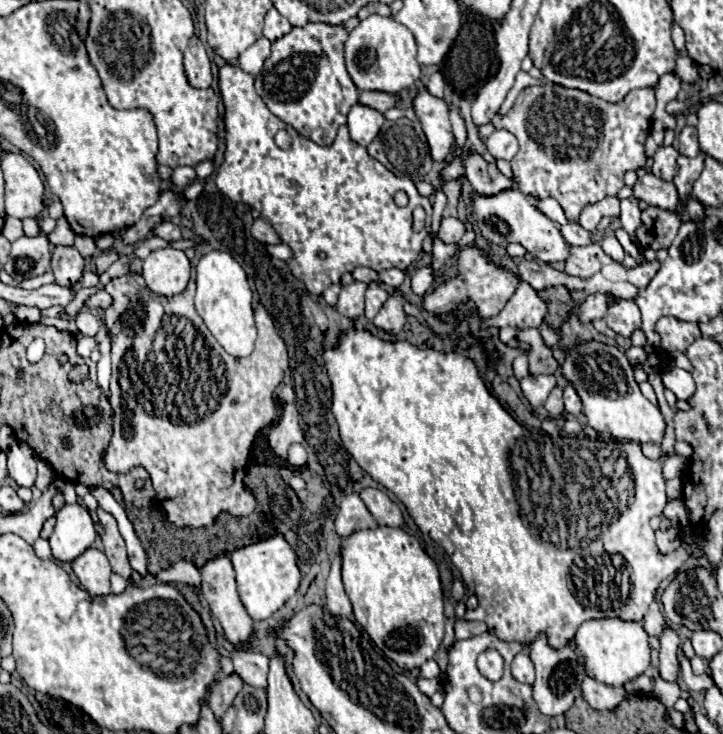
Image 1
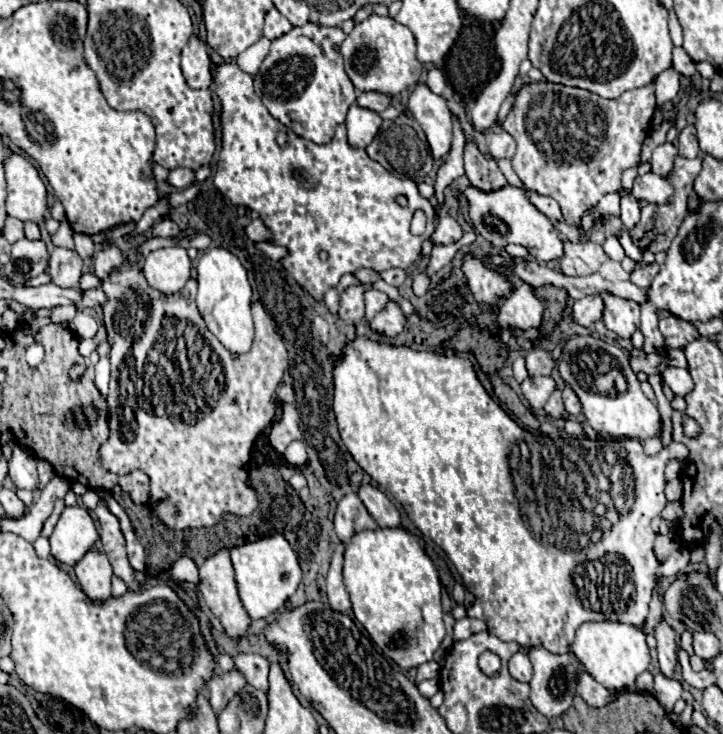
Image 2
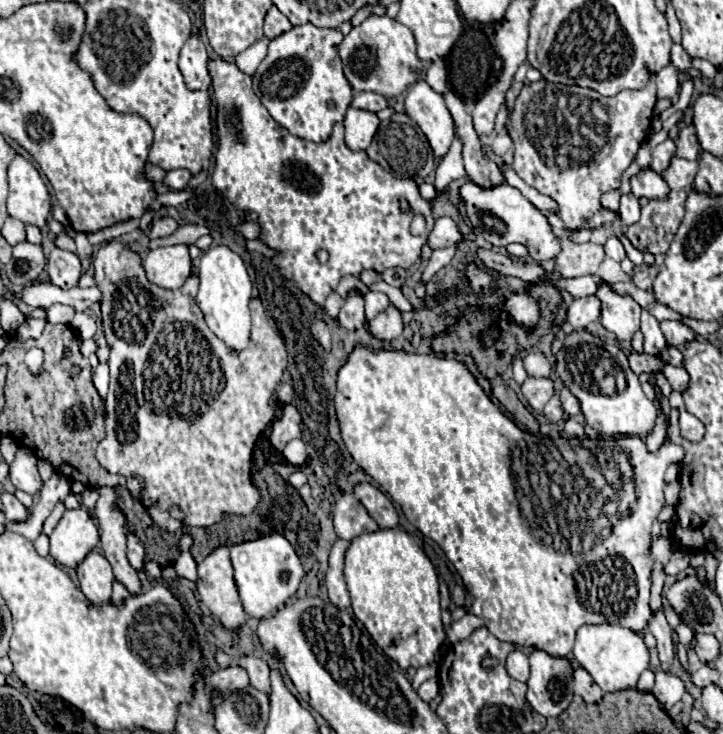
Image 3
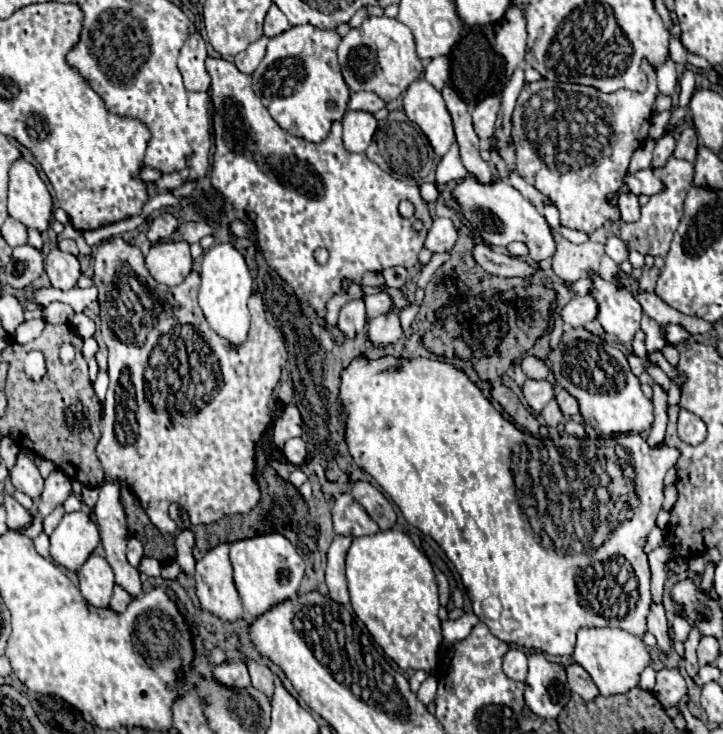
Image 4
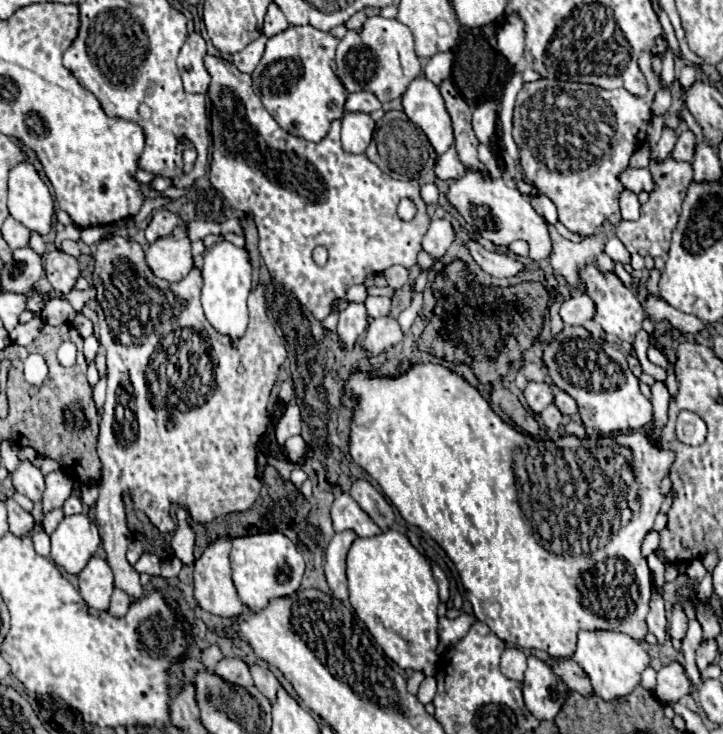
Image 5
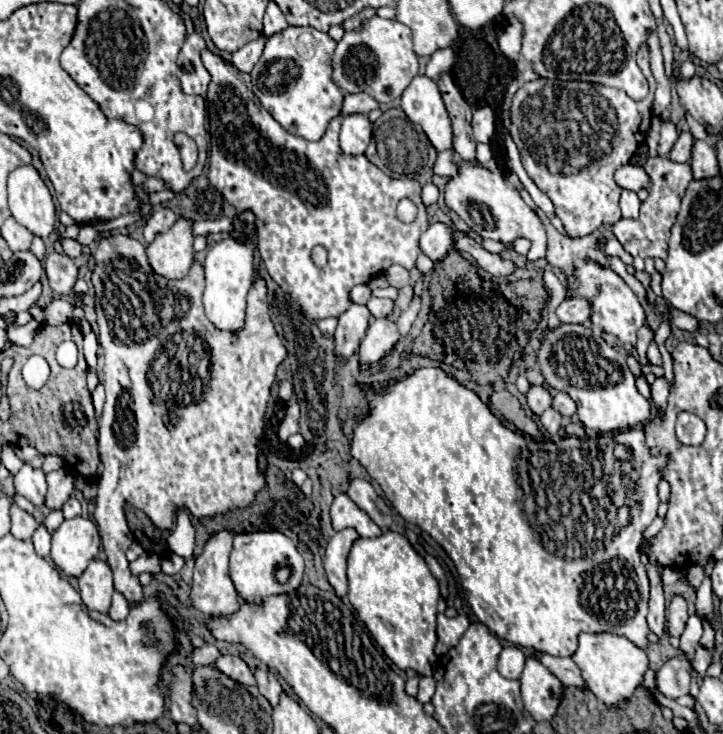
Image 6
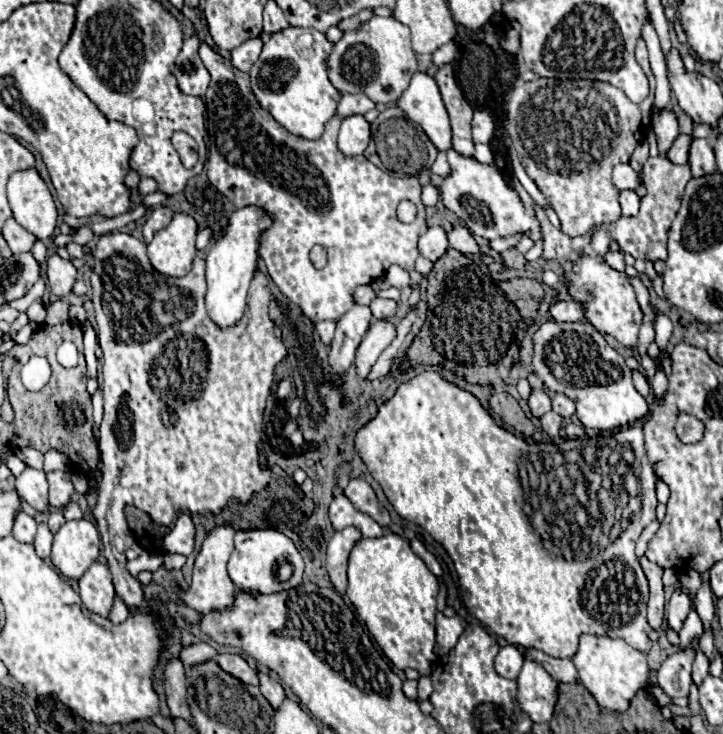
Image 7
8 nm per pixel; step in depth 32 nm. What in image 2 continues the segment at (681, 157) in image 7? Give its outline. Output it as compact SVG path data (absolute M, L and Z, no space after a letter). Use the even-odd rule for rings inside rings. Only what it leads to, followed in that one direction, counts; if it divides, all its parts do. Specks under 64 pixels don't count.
M686 126L680 136L678 136L678 154L684 158L698 158L700 156L700 146L696 138L696 128Z

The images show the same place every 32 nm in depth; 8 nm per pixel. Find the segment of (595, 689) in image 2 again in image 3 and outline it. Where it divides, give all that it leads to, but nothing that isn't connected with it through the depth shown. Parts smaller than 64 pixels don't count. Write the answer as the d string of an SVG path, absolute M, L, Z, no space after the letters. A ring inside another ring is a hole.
M580 666L574 668L572 682L574 682L574 694L582 696L584 702L596 702L602 698L600 686L592 680L592 676L588 676L588 672L584 668L580 668Z

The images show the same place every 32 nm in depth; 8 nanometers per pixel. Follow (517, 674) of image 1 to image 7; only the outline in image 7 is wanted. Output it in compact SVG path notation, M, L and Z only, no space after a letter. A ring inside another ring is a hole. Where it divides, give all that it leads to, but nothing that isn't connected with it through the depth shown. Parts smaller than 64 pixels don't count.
M512 644L502 646L500 652L498 652L496 658L494 658L494 668L496 668L496 672L498 672L500 676L504 676L504 678L510 678L510 680L514 680L514 678L518 676L522 664L524 664L522 652L520 652L516 646L512 646Z

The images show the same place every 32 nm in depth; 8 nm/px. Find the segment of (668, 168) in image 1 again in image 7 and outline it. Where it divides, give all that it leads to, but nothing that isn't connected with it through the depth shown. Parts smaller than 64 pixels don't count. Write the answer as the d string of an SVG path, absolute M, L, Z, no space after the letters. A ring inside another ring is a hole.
M668 108L656 110L652 116L652 130L654 130L656 140L658 140L658 150L664 156L668 152L668 148L672 146L672 142L676 140L676 136L680 134L676 114Z

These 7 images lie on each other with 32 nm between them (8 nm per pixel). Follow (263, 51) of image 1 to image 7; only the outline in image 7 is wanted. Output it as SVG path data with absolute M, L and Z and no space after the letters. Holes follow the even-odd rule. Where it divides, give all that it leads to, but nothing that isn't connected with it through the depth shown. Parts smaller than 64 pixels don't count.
M252 38L242 42L238 48L234 48L230 52L230 60L236 68L240 68L242 72L248 72L252 68L252 64L258 60L262 52L262 40L260 38Z

